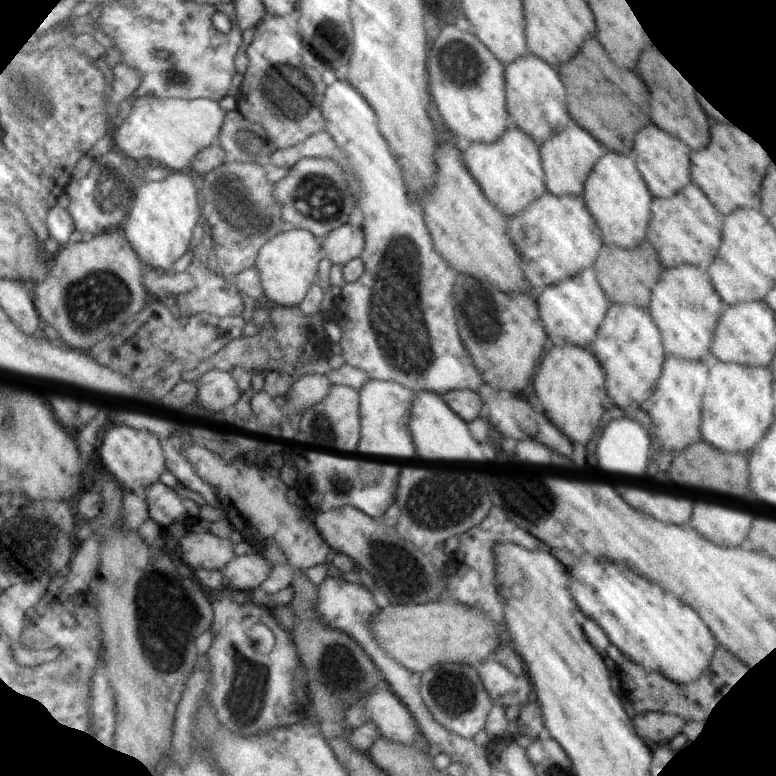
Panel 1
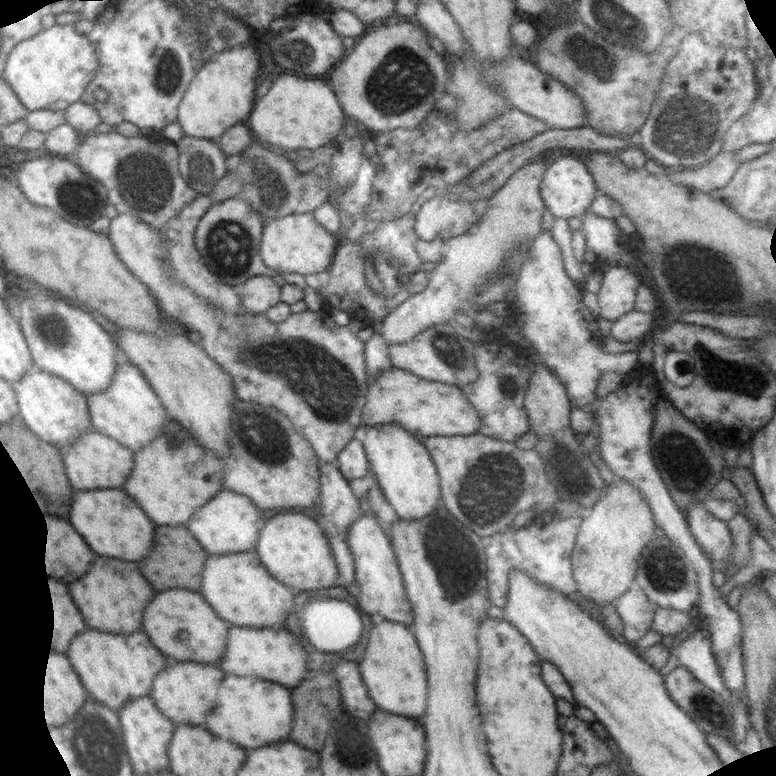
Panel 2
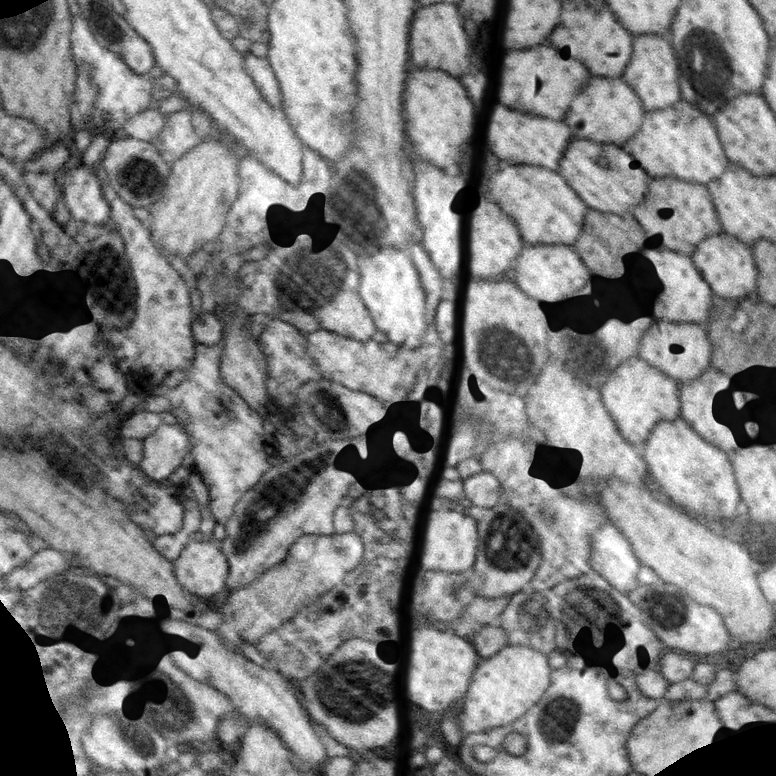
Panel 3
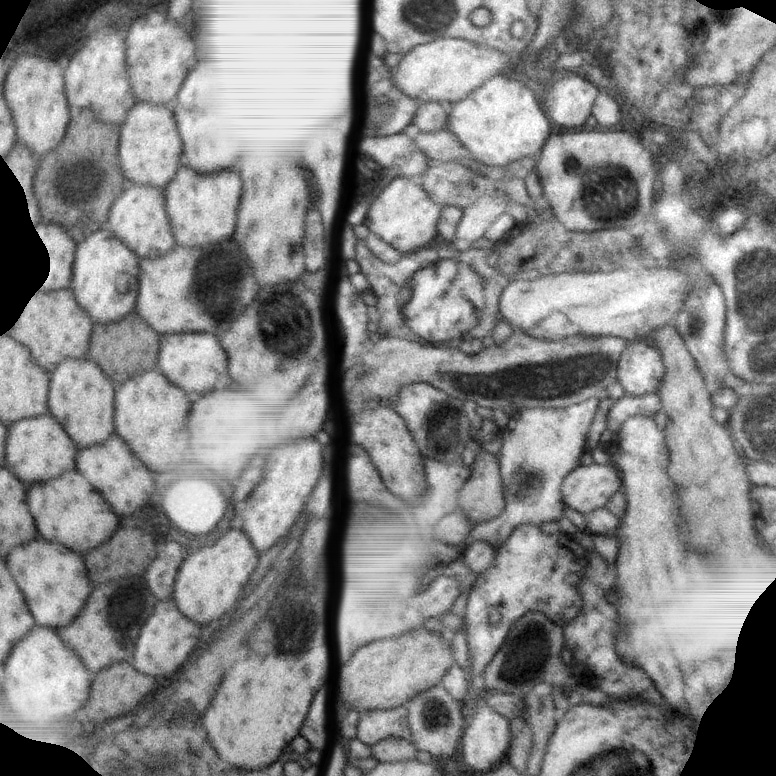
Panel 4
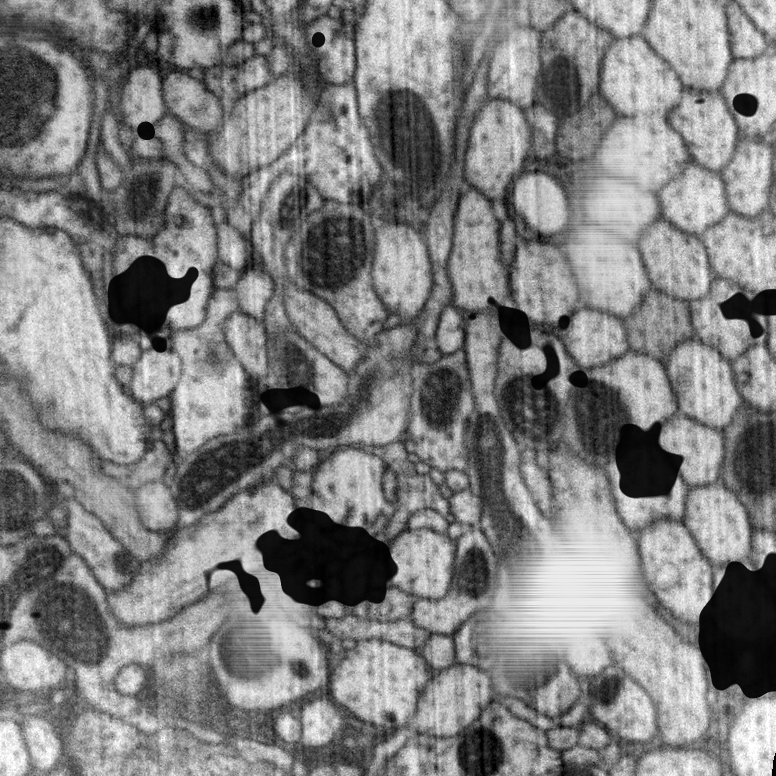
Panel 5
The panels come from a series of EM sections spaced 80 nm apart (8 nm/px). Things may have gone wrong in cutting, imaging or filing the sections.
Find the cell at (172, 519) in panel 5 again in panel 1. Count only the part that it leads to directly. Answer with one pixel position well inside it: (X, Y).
(134, 460)

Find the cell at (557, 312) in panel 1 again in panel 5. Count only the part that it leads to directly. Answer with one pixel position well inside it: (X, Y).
(595, 337)

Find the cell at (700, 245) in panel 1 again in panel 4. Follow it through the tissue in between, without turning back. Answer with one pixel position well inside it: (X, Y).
(53, 327)

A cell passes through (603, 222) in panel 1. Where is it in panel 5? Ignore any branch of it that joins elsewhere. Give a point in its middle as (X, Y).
(703, 379)

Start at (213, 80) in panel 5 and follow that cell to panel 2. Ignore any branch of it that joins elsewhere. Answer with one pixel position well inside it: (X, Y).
(636, 610)

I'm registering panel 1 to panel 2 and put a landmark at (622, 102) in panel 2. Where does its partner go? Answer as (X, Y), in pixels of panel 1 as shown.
(37, 472)

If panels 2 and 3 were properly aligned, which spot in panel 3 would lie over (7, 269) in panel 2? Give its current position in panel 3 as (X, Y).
(744, 546)

